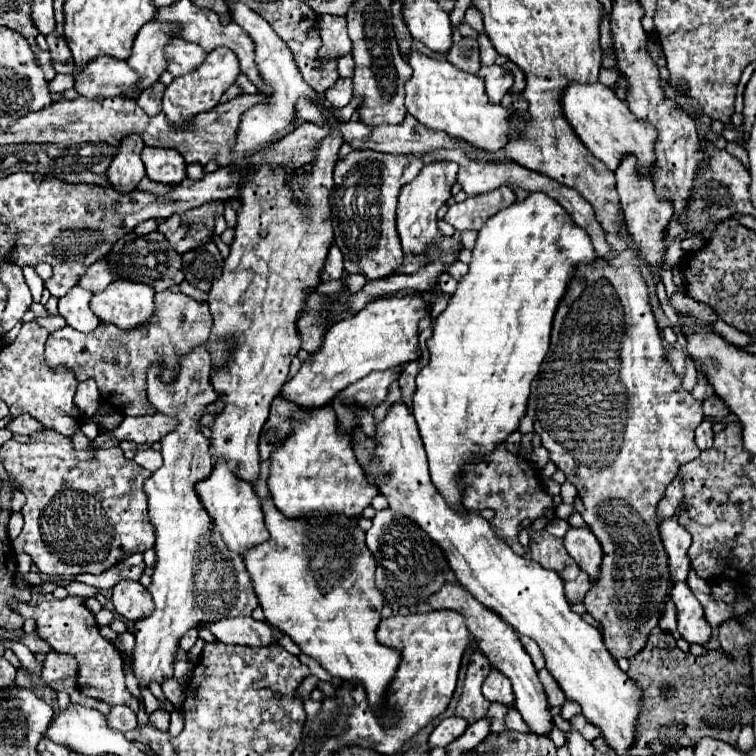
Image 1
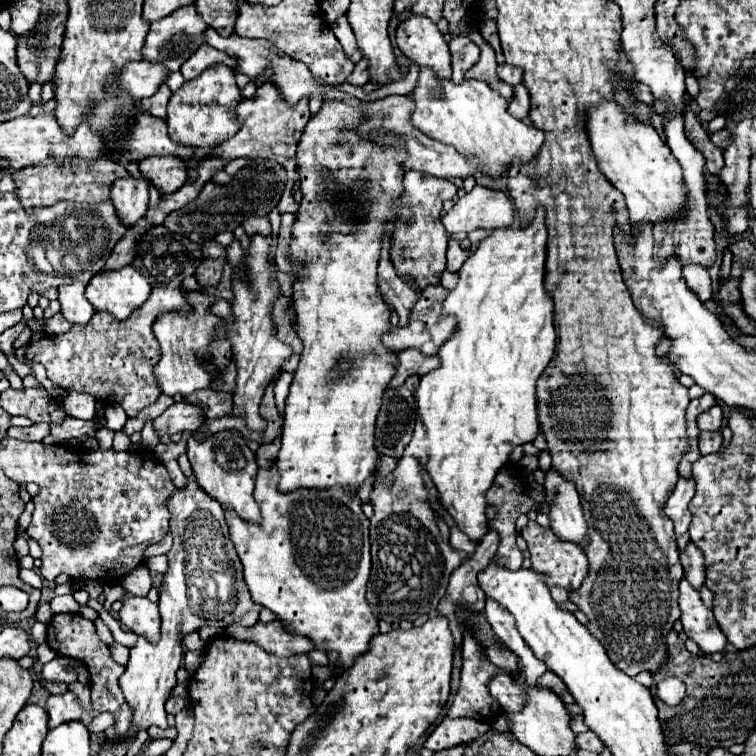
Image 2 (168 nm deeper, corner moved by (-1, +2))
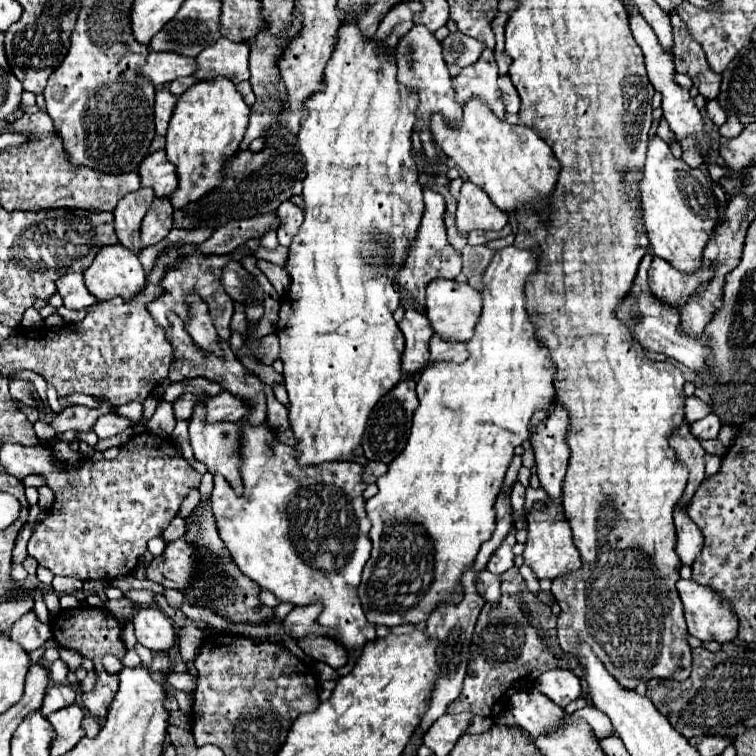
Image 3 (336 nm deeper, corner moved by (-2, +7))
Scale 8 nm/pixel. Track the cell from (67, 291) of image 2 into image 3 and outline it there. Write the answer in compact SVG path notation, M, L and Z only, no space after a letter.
M64 274L56 280L56 286L64 300L64 306L70 310L82 310L96 302L96 298L84 286L82 274Z

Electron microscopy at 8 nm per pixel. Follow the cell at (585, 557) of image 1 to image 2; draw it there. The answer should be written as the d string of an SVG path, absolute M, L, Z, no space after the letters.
M553 467L545 473L543 487L549 501L549 521L553 533L559 539L585 547L583 537L587 535L587 523L583 519L577 487L571 485L571 481L565 481L565 477Z

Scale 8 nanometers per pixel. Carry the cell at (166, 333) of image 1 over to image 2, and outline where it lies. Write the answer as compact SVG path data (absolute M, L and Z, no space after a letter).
M153 287L149 299L141 309L135 309L129 319L117 321L107 311L97 311L89 325L73 325L69 333L63 335L47 335L37 343L25 347L25 359L41 363L47 371L47 379L67 391L81 391L93 395L101 403L117 403L125 409L129 417L135 417L139 411L155 403L159 391L155 393L151 387L157 387L157 379L153 377L153 365L157 357L151 357L155 351L153 323L161 313L169 311L185 311L189 309L185 295L181 289L169 287Z

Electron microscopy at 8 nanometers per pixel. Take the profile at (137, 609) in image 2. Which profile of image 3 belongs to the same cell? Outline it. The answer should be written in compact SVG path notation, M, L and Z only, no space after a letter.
M156 606L138 608L132 624L138 642L148 650L168 650L176 642L176 628L172 620L168 620Z

